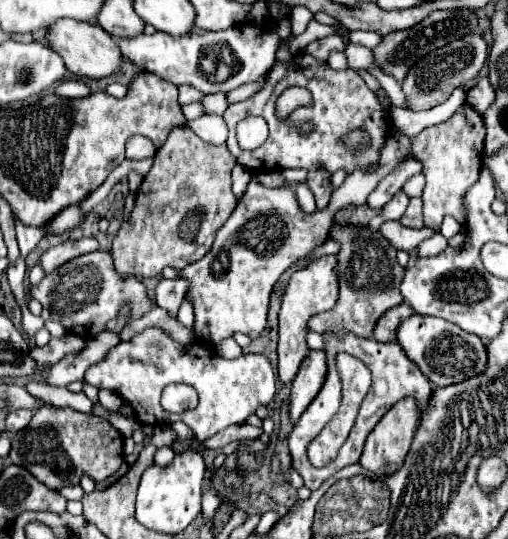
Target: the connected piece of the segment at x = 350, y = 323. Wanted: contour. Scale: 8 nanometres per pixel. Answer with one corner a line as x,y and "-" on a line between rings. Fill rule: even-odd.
334,226
334,232
330,234
330,238
338,240
342,244
342,250
338,252
338,282
340,282
340,298
336,302
336,306
330,312
322,312
318,316
314,316
310,320
310,330
324,334
324,332
334,332
336,336
342,334
356,334
356,336
372,336
372,326
374,324
366,324
366,326
358,326
352,318
350,318
350,308
356,302
356,298
368,298
370,304
374,306
374,320
378,320
386,310
398,306
404,302
402,294
400,294
400,284
402,284
402,276
404,276
404,268
396,262
396,252
388,246
386,238
376,232
372,236
372,232
362,226

